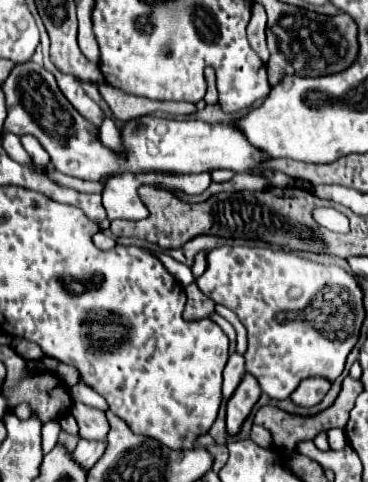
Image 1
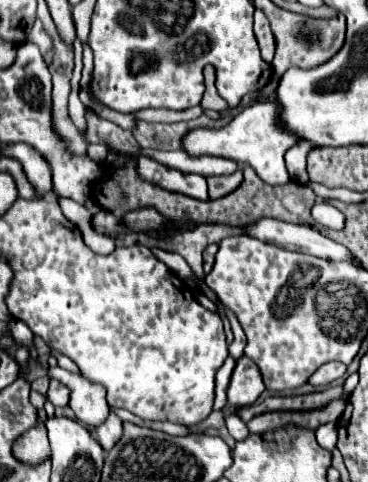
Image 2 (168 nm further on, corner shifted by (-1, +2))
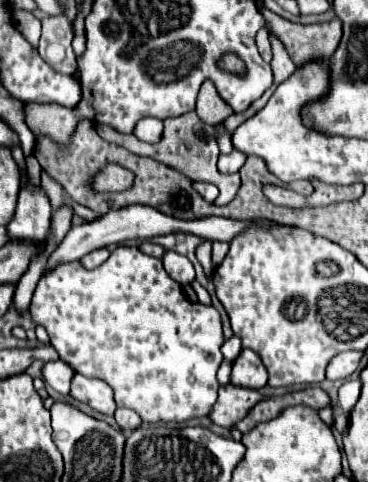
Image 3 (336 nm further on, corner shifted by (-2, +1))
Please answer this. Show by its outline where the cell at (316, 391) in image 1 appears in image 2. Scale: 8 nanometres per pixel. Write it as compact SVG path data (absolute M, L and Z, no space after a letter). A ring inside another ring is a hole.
M330 361L330 363L322 365L322 367L310 377L310 385L314 385L314 387L328 385L328 383L340 379L340 377L346 373L346 369L348 369L348 367L346 367L344 363L340 363L340 361Z

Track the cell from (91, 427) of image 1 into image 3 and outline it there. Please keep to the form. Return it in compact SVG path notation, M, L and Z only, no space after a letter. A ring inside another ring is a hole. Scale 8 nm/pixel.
M75 374L71 380L71 396L83 404L89 404L93 410L111 416L115 412L113 390L99 378L87 378Z

